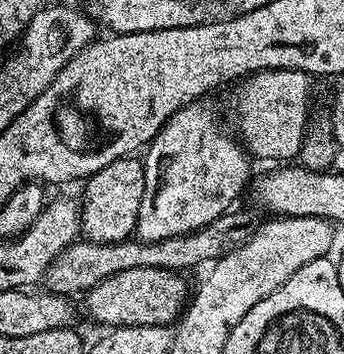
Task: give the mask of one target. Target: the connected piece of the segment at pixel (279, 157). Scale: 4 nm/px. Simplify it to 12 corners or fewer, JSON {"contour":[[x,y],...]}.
{"contour":[[259,70],[235,87],[249,155],[295,159],[313,79]]}

